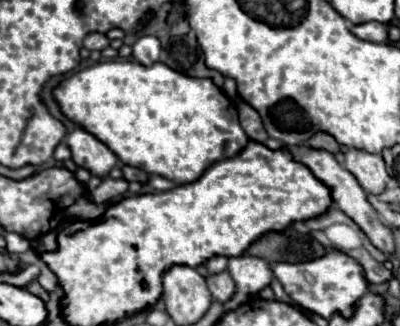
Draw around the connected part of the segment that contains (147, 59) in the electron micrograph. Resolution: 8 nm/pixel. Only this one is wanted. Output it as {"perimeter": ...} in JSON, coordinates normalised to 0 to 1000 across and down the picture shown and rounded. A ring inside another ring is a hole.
{"perimeter":[[[353,110],[333,135],[333,178],[358,202],[388,196],[398,184],[398,166],[403,166],[403,135],[388,110]]]}

